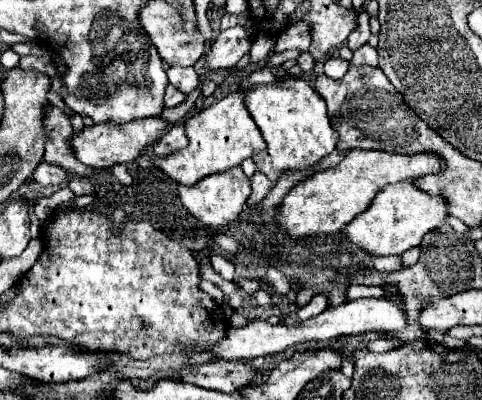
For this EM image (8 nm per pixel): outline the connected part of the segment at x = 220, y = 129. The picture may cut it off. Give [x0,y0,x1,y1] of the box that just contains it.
[154,90,266,186]

